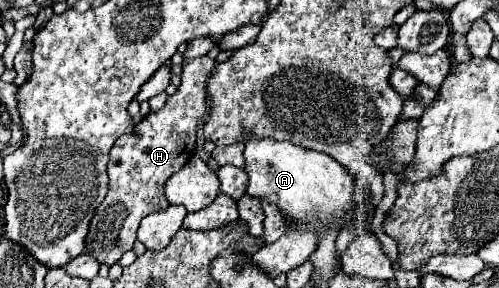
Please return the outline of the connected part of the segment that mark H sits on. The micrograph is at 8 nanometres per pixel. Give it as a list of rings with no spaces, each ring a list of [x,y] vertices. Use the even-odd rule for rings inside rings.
[[[207,55],[183,61],[183,75],[177,93],[167,99],[161,111],[149,113],[141,123],[137,123],[137,135],[123,135],[113,145],[107,169],[109,191],[105,201],[97,207],[85,237],[85,253],[95,257],[99,263],[117,263],[121,255],[133,247],[141,219],[169,207],[163,187],[165,181],[193,157],[195,131],[205,113],[205,87],[215,65],[217,61]]]

